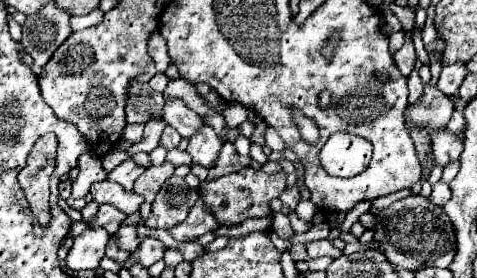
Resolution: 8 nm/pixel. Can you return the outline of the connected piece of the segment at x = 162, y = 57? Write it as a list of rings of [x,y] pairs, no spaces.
[[[153,31],[151,33],[151,41],[149,41],[149,55],[153,57],[155,61],[155,67],[159,73],[165,73],[165,69],[169,67],[171,59],[169,59],[169,53],[167,53],[167,45],[161,37],[159,31]]]

